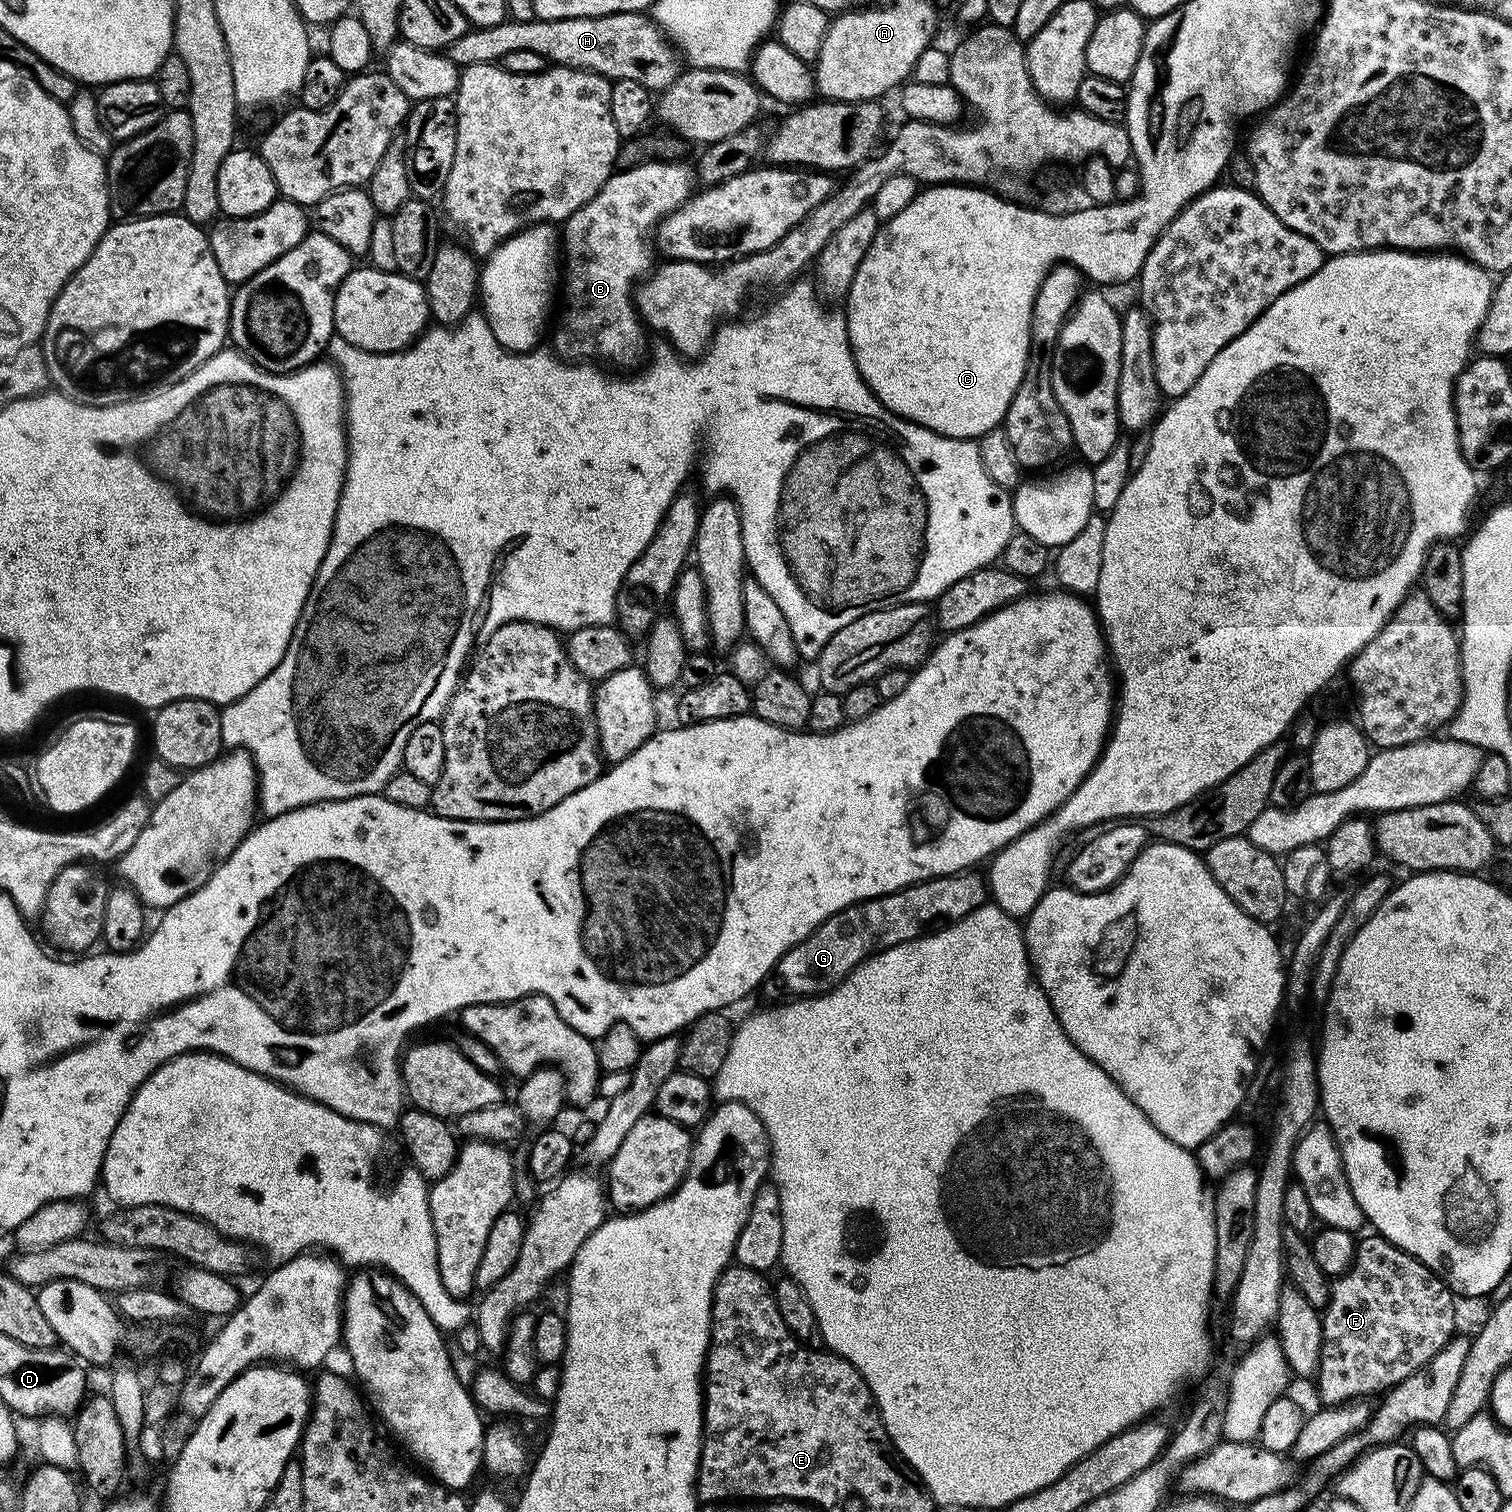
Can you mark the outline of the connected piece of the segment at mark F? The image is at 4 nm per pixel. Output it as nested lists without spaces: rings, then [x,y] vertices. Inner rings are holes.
[[[1361,1235],[1357,1239],[1352,1264],[1348,1271],[1331,1281],[1328,1303],[1322,1309],[1322,1346],[1314,1383],[1320,1395],[1319,1403],[1324,1406],[1345,1404],[1351,1400],[1372,1398],[1375,1392],[1387,1392],[1426,1366],[1457,1331],[1458,1300],[1448,1283],[1418,1262],[1418,1258],[1394,1246],[1385,1236],[1371,1235]]]

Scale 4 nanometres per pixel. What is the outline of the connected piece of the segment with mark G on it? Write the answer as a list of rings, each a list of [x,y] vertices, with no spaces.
[[[965,870],[955,876],[939,876],[933,880],[923,880],[921,884],[912,884],[909,888],[900,888],[885,896],[873,900],[863,900],[854,906],[846,906],[838,914],[826,918],[822,926],[818,926],[803,940],[798,942],[776,963],[774,969],[775,979],[780,979],[780,984],[792,998],[807,998],[818,996],[821,992],[831,992],[836,985],[841,984],[851,972],[866,958],[878,954],[882,950],[890,950],[890,946],[898,946],[902,942],[917,940],[919,936],[926,936],[936,932],[939,928],[947,928],[949,924],[966,918],[976,908],[989,903],[990,893],[988,881],[983,871]]]

